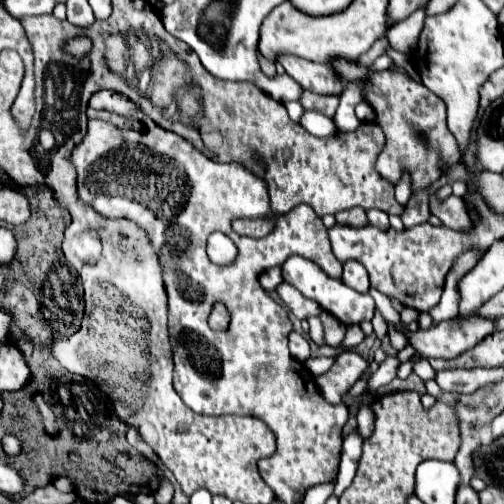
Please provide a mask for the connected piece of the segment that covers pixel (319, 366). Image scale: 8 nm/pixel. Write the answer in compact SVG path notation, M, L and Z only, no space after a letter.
M319 357L319 358L308 358L304 364L306 368L311 371L313 375L321 375L326 373L334 363L336 358L326 358L326 357Z

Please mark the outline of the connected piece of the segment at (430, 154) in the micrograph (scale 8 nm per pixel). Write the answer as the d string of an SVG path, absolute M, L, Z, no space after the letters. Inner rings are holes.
M332 58L328 64L338 74L344 88L348 84L358 84L364 90L364 102L374 110L376 124L380 124L386 136L386 144L376 158L376 172L392 186L396 186L402 174L408 172L412 192L424 190L440 178L452 162L460 160L456 140L448 134L444 102L440 102L440 98L436 98L436 94L432 94L424 84L414 82L400 70L374 72L368 66L344 58ZM448 158L452 158L452 162L448 162Z

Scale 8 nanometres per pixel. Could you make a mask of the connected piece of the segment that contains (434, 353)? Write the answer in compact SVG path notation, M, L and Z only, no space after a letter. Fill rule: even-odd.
M466 316L444 320L430 330L408 332L410 346L426 358L456 358L462 352L474 348L480 340L496 330L494 322L488 318Z

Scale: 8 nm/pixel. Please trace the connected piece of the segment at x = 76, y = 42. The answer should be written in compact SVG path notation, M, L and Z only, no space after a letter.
M72 38L64 48L66 48L66 52L68 54L72 54L75 58L82 60L86 54L88 54L88 50L90 50L90 44L92 42L88 42L88 38Z

